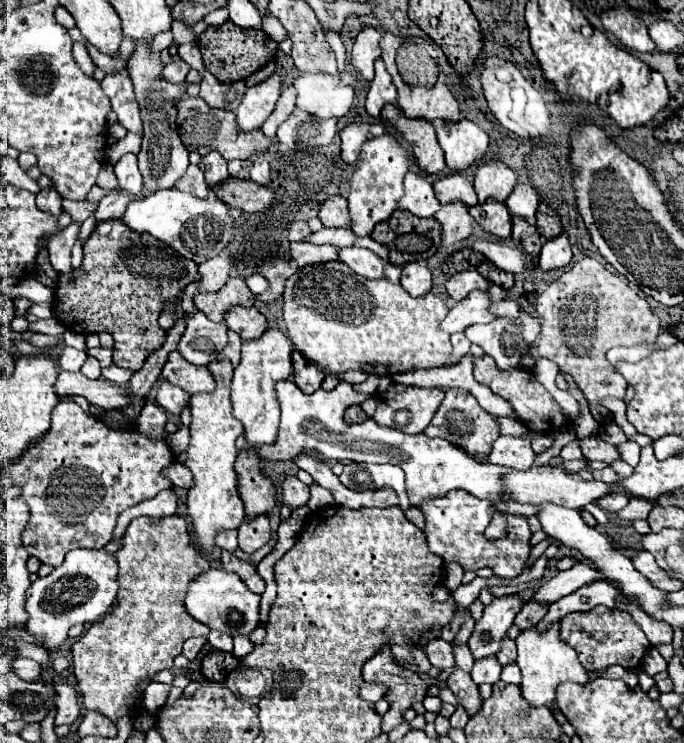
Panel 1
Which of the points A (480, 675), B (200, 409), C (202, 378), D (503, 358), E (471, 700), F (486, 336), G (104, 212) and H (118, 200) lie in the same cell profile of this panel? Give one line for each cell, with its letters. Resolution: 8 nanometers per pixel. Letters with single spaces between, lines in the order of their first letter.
A
B
C
D F
E
G H

